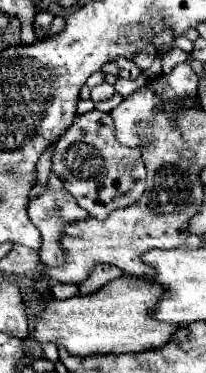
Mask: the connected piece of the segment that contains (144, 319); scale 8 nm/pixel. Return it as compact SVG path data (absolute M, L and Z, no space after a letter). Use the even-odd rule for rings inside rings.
M121 277L117 281L111 281L103 289L91 295L77 295L65 301L51 299L43 309L41 317L37 319L35 335L31 337L35 343L55 343L63 345L69 349L71 355L77 357L87 357L87 355L97 355L97 353L141 353L149 349L161 349L161 345L169 343L177 329L181 327L179 323L163 323L157 321L155 317L149 317L153 313L153 305L157 305L157 297L161 297L161 289L153 285L153 281L145 281L145 277Z

